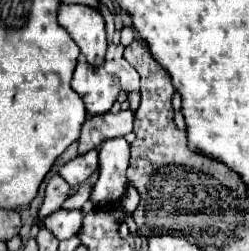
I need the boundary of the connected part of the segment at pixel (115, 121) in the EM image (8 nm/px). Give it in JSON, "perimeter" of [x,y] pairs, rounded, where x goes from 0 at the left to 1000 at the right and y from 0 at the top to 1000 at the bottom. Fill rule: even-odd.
{"perimeter":[[[494,434],[470,458],[422,450],[422,458],[373,458],[349,466],[349,482],[325,506],[317,546],[317,618],[365,602],[373,586],[398,586],[414,562],[446,546],[494,546],[534,514],[534,442]]]}

